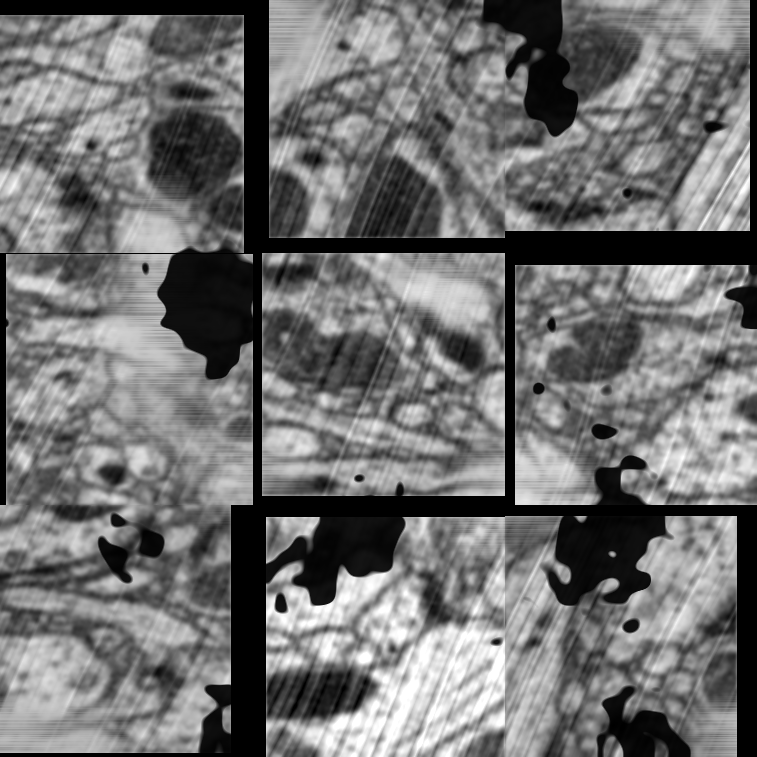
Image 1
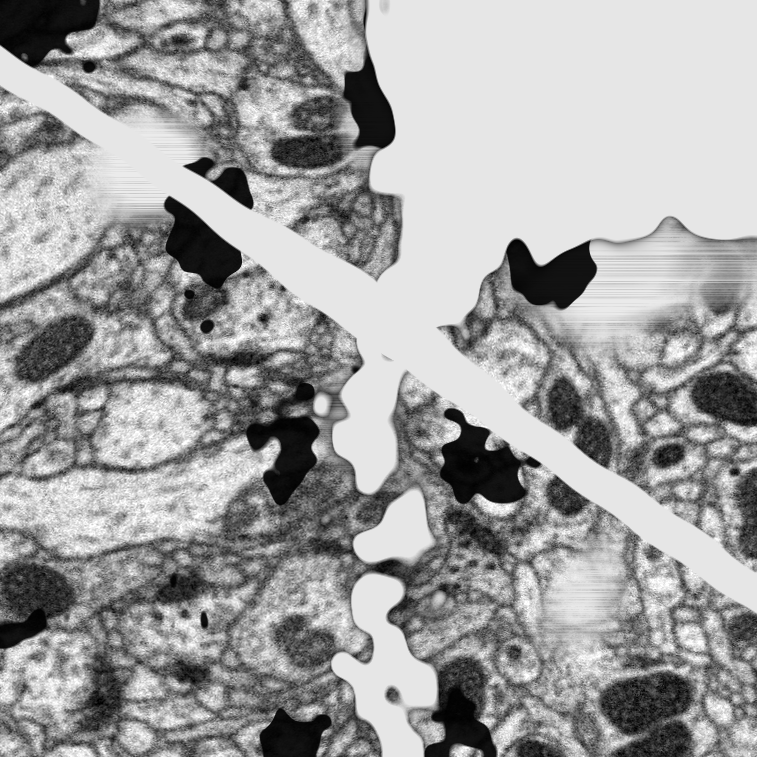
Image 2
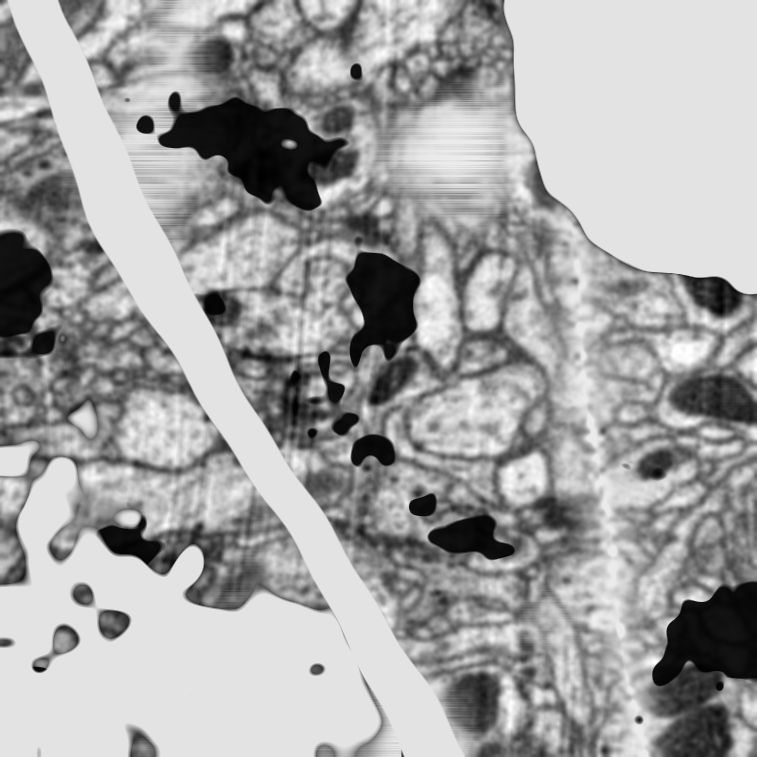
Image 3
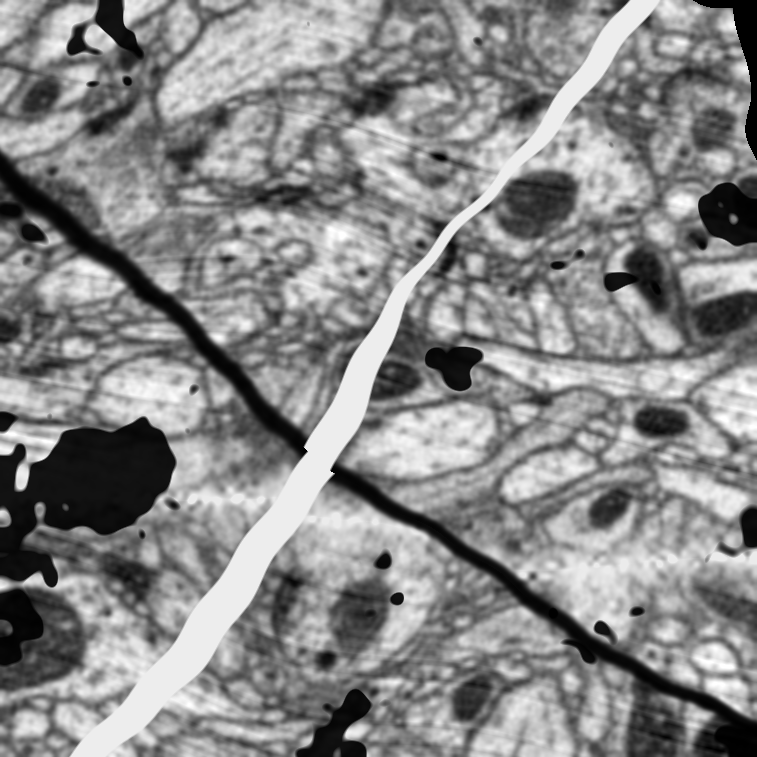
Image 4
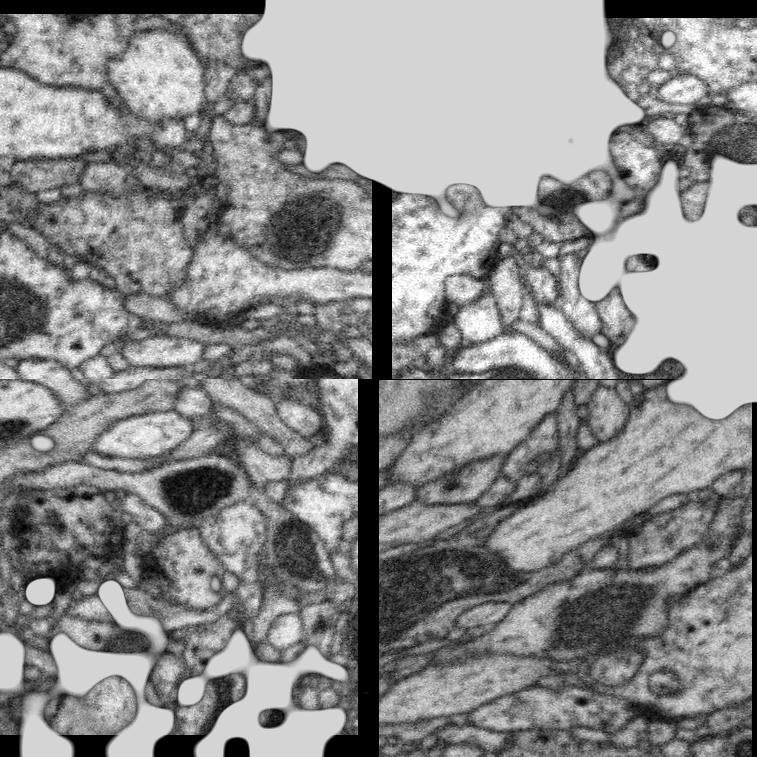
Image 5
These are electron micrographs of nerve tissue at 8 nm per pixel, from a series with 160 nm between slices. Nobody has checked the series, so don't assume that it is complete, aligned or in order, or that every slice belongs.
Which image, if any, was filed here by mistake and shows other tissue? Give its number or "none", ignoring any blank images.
none

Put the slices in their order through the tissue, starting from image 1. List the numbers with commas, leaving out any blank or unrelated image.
1, 5, 4, 3, 2

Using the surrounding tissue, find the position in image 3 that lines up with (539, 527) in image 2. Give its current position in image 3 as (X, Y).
(556, 525)

